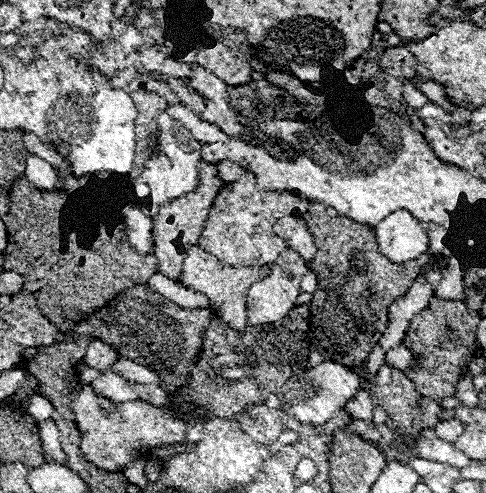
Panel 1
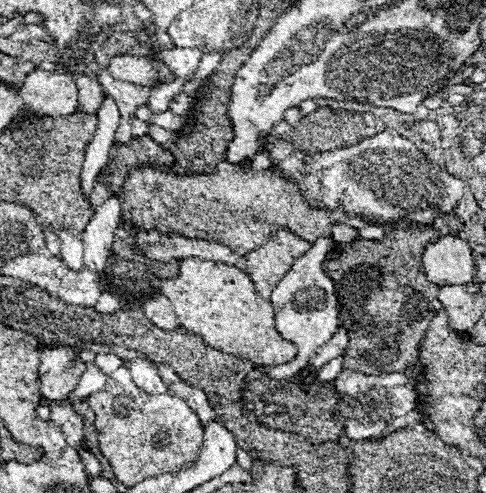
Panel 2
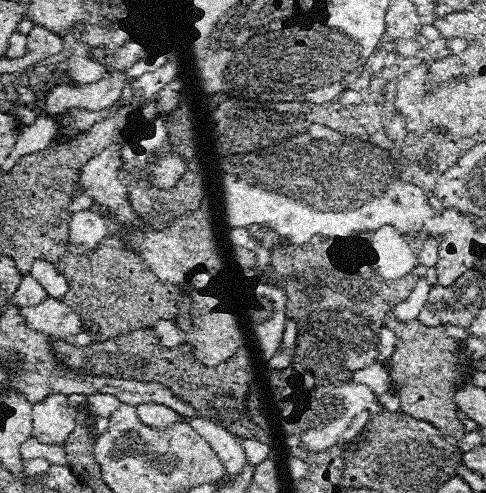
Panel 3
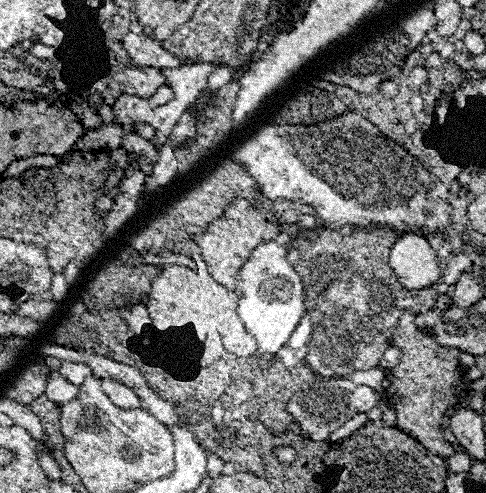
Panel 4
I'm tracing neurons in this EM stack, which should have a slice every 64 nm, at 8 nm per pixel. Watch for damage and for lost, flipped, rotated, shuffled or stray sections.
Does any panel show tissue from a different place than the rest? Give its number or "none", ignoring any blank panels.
none

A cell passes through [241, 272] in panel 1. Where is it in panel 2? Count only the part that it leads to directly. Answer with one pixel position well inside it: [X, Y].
[218, 301]

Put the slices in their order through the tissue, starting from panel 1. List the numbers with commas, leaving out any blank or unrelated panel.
1, 3, 4, 2

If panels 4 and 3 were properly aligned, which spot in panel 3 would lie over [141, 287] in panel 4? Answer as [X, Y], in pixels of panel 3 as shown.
[159, 302]

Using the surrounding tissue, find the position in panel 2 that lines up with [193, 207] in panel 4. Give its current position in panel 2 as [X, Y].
[237, 231]

